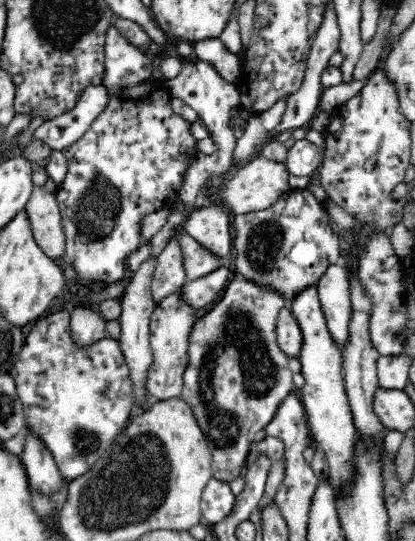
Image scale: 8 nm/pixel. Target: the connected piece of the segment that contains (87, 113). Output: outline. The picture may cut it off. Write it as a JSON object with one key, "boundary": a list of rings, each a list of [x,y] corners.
{"boundary":[[[102,83],[89,86],[82,91],[71,111],[44,121],[33,137],[49,145],[52,150],[63,151],[91,127],[108,106],[109,100],[108,91]]]}

